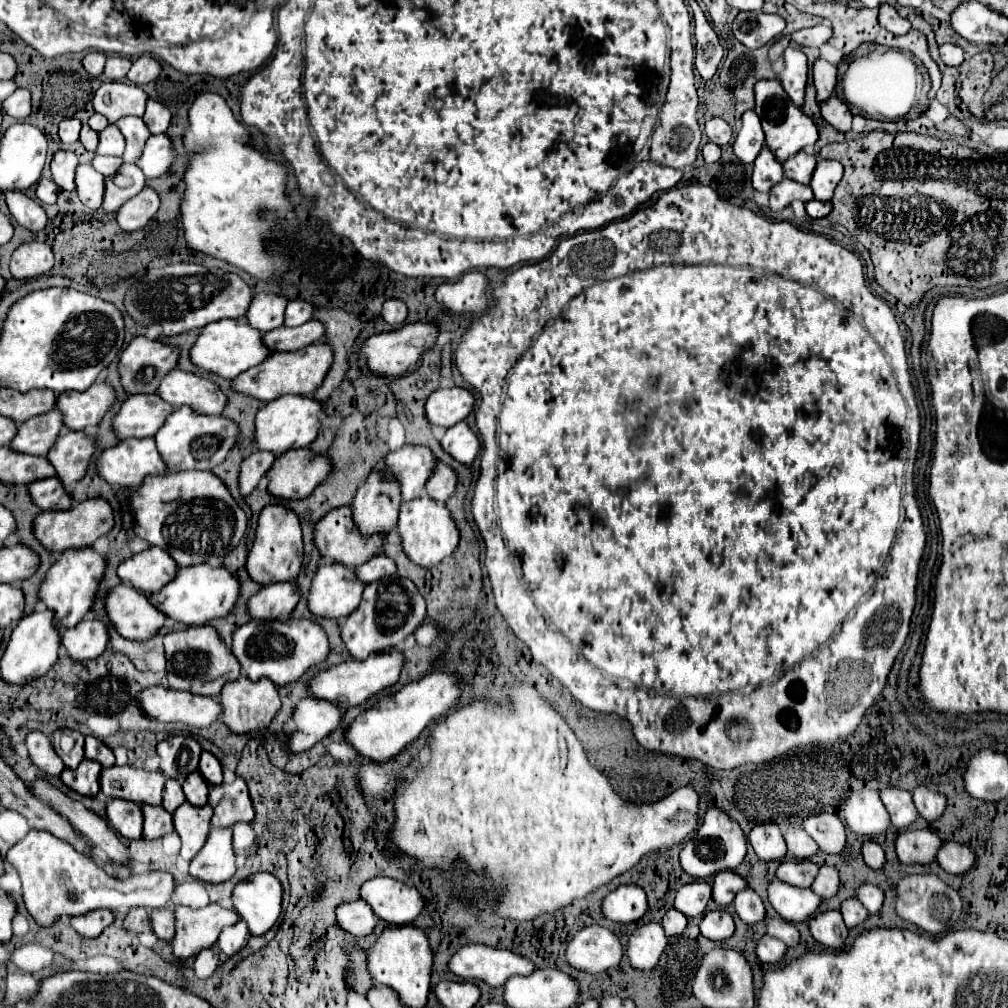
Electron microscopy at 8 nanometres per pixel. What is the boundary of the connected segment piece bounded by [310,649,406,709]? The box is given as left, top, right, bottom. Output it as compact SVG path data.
M388 649L388 651L382 651L382 653L370 655L364 661L352 659L352 661L336 665L336 667L330 667L326 671L320 671L310 681L310 691L312 691L312 697L328 699L332 703L338 703L344 709L354 707L354 705L362 705L364 701L368 701L378 691L396 685L396 681L400 679L400 671L402 671L404 663L406 663L406 657L398 649Z

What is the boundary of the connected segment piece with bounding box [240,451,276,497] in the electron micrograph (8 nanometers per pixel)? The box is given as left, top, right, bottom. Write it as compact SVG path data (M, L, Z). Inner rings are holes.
M254 451L252 455L248 455L248 459L242 461L240 493L244 497L258 487L260 479L268 473L268 467L272 467L274 461L276 461L276 455L270 455L270 451Z

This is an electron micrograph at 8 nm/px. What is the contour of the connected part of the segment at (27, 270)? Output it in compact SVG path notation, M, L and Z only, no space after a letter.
M42 241L22 243L10 259L10 273L14 279L32 279L48 273L54 267L52 247Z

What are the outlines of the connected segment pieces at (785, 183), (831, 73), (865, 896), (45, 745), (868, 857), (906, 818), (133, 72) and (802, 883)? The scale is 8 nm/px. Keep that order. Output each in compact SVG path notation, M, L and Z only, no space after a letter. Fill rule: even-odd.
M782 179L776 187L770 191L770 209L772 211L782 211L784 207L792 205L792 201L802 201L808 203L814 199L814 193L808 185L800 185L790 179Z
M818 59L812 67L814 73L814 87L816 87L816 101L818 105L824 103L824 99L830 99L830 95L834 93L836 87L836 65Z
M868 883L868 885L862 885L858 889L858 899L864 903L864 907L870 913L878 913L882 909L882 903L884 903L884 893L880 887Z
M30 731L28 737L26 737L26 747L28 747L32 763L36 763L44 773L60 777L60 773L64 769L64 763L56 755L48 735L44 735L42 731Z
M866 841L862 845L862 857L870 869L882 869L886 863L884 849L876 841Z
M884 789L880 791L880 799L886 805L888 813L890 813L890 821L896 829L908 827L916 821L918 811L912 803L912 793L910 791L902 791L902 789Z
M142 55L138 59L134 59L130 71L128 71L128 79L134 83L134 85L146 85L150 81L156 81L160 77L160 63L150 57L150 55Z
M784 861L778 869L776 869L776 877L784 883L796 885L796 887L810 887L814 883L818 875L818 865L810 863L810 861Z

